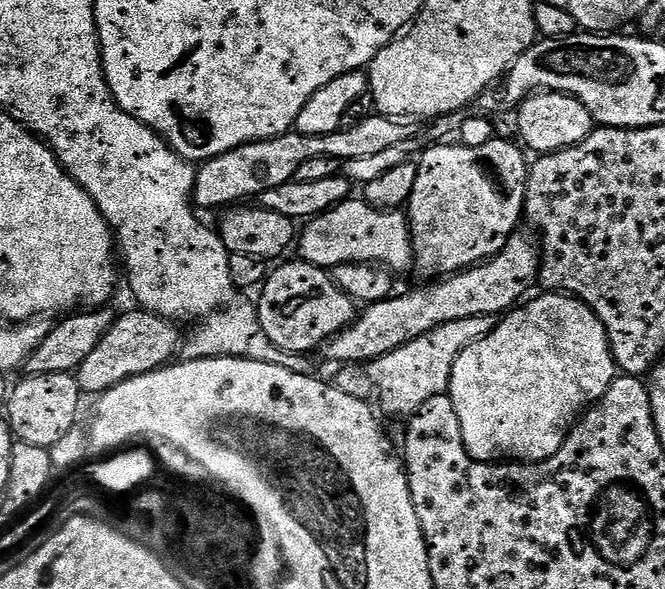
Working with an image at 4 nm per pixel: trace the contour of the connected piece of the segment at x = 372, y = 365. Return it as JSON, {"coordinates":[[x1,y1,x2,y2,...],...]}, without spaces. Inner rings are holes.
{"coordinates":[[493,316,456,319,444,326,435,327,434,330,422,334,421,337,399,347,398,350,391,351,390,354,369,361,364,371,378,392,381,408,379,411,388,416,407,418,430,398,445,395,458,354,476,339,488,336,496,328,497,323]]}

